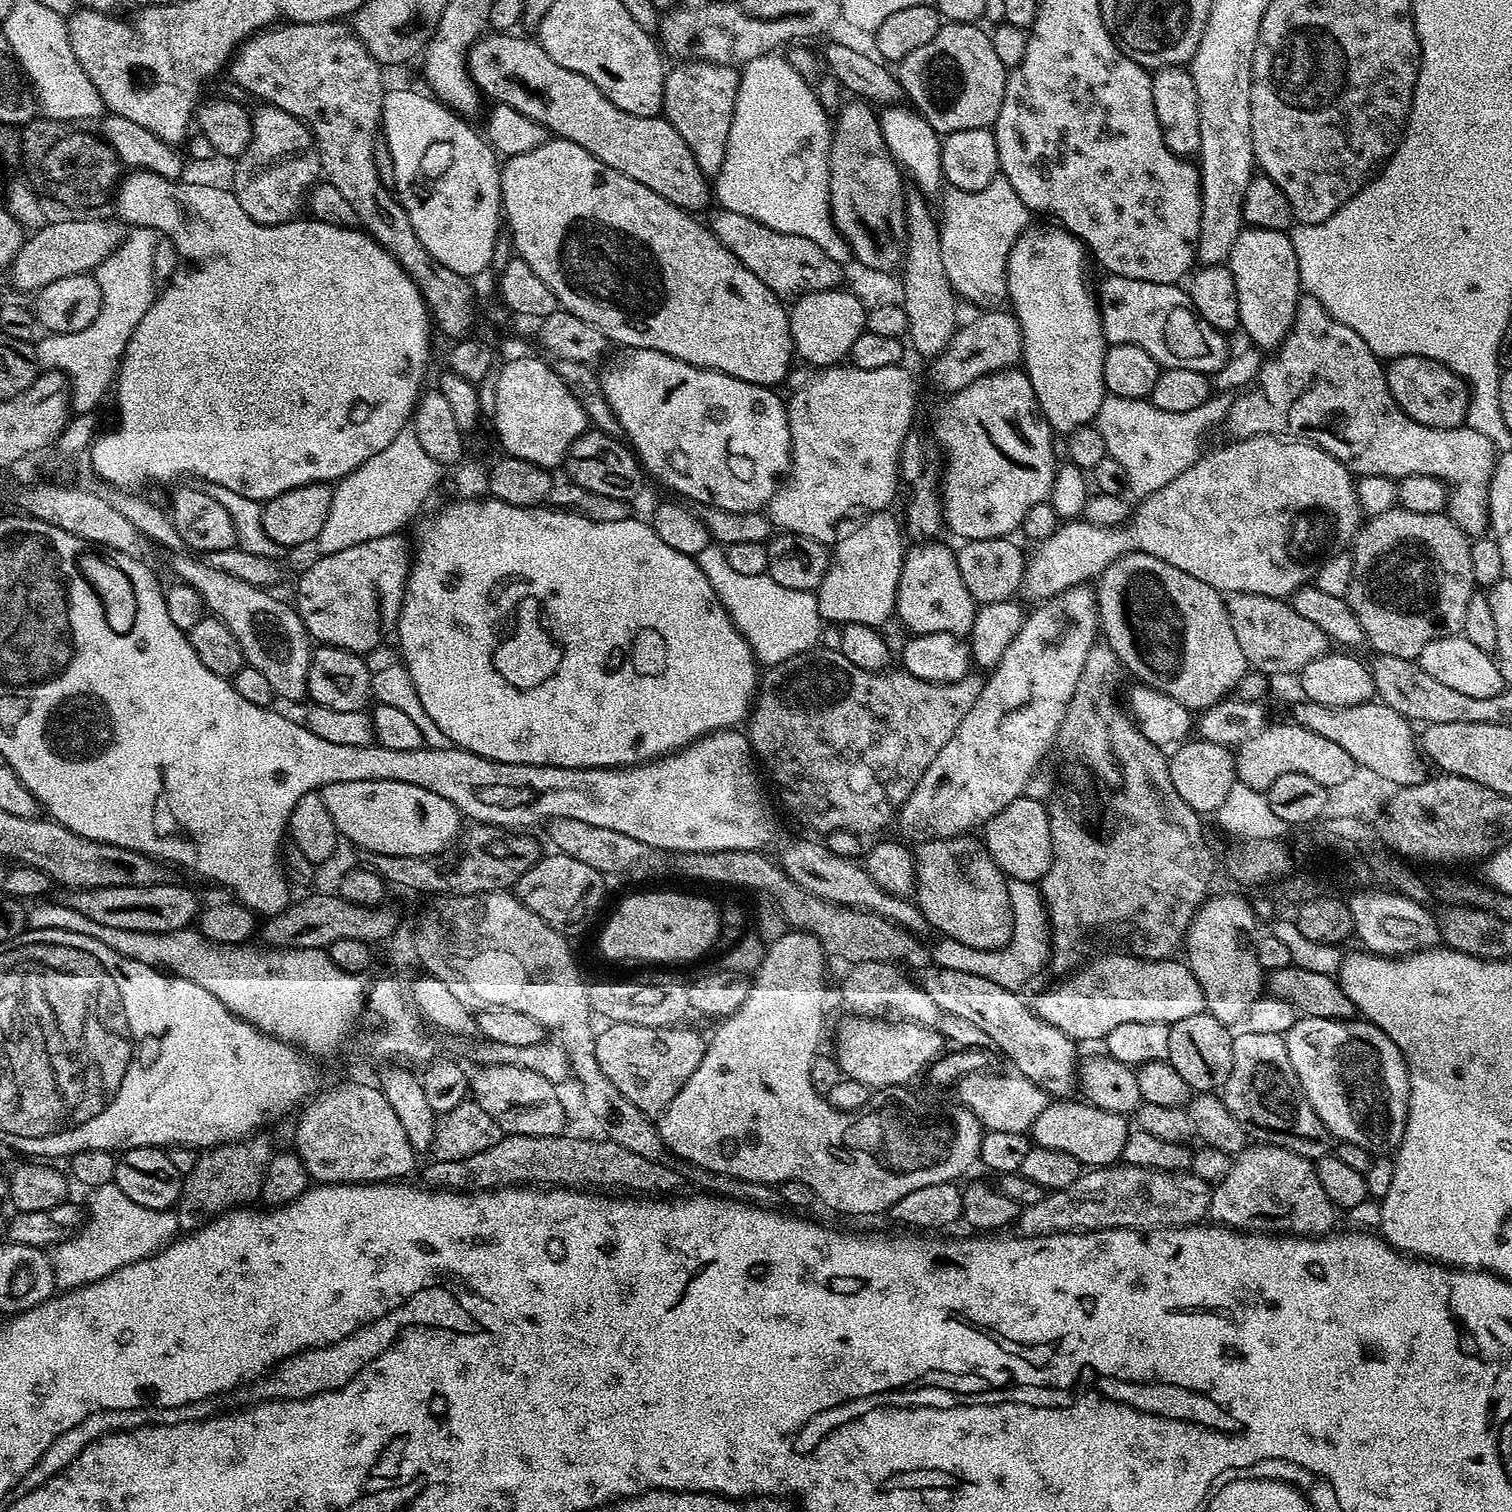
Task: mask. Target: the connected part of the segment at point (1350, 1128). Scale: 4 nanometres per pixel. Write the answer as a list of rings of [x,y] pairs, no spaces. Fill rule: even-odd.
[[[1313,1016],[1297,1018],[1283,1038],[1290,1054],[1290,1066],[1294,1066],[1294,1074],[1298,1074],[1298,1082],[1310,1106],[1314,1106],[1314,1114],[1322,1118],[1329,1137],[1342,1144],[1362,1146],[1362,1150],[1376,1158],[1395,1153],[1406,1130],[1410,1098],[1408,1064],[1395,1042],[1381,1028],[1375,1028],[1363,1018],[1331,1020]]]

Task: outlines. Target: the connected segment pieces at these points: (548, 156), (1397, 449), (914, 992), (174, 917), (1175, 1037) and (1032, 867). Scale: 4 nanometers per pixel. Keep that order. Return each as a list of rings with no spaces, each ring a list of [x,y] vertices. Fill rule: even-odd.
[[[549,138],[542,146],[526,154],[510,156],[503,161],[500,169],[500,203],[506,228],[512,231],[510,241],[515,255],[524,259],[533,268],[534,274],[553,291],[563,311],[598,326],[598,330],[602,330],[602,334],[613,345],[658,350],[693,364],[695,368],[712,368],[715,372],[730,374],[751,384],[780,386],[785,383],[788,372],[794,367],[794,349],[788,325],[789,309],[783,308],[780,305],[783,304],[781,297],[775,296],[766,282],[754,278],[754,274],[750,274],[750,270],[746,270],[746,266],[742,266],[742,262],[738,262],[738,258],[734,258],[734,254],[730,254],[730,250],[718,242],[711,227],[707,223],[699,224],[696,221],[699,219],[693,213],[674,206],[674,202],[662,198],[662,194],[654,194],[654,190],[642,186],[642,182],[634,182],[634,178],[626,178],[626,174],[618,174],[618,170],[598,162],[598,158],[582,150],[582,146],[559,138]]]
[[[1304,294],[1296,304],[1296,317],[1292,323],[1292,331],[1288,337],[1280,344],[1279,352],[1276,354],[1280,362],[1284,364],[1286,358],[1316,358],[1318,368],[1316,368],[1316,384],[1312,388],[1306,386],[1298,400],[1292,404],[1292,426],[1290,428],[1300,428],[1297,440],[1305,441],[1309,444],[1316,444],[1322,450],[1326,450],[1338,462],[1342,462],[1357,477],[1362,476],[1390,476],[1399,478],[1410,474],[1426,474],[1447,485],[1446,492],[1446,515],[1451,518],[1470,538],[1483,536],[1489,531],[1488,522],[1488,487],[1492,472],[1496,469],[1496,458],[1498,449],[1486,438],[1486,434],[1478,434],[1471,426],[1461,426],[1450,429],[1431,429],[1430,426],[1419,425],[1414,422],[1406,413],[1402,412],[1398,402],[1387,389],[1387,374],[1385,365],[1381,357],[1375,356],[1342,322],[1338,322],[1318,302],[1318,298]]]
[[[858,962],[851,965],[840,988],[840,996],[849,1008],[847,1011],[874,1020],[935,1025],[942,1013],[938,1006],[934,1006],[934,998],[930,998],[930,994],[926,994],[926,990],[922,990],[919,983],[913,977],[911,980],[900,968],[903,967],[896,962]]]
[[[172,883],[74,888],[63,893],[62,902],[67,908],[86,914],[86,918],[90,918],[90,922],[98,922],[98,926],[114,926],[114,930],[135,932],[177,932],[197,919],[202,903],[186,885]]]
[[[1207,1010],[1198,1014],[1190,1014],[1190,1018],[1182,1018],[1182,1022],[1168,1025],[1170,1034],[1170,1050],[1167,1062],[1178,1070],[1178,1075],[1186,1081],[1186,1086],[1193,1093],[1219,1093],[1224,1087],[1226,1078],[1230,1078],[1230,1070],[1234,1066],[1233,1033],[1229,1025],[1218,1022]]]
[[[1025,794],[1010,802],[1000,813],[994,814],[982,828],[982,843],[990,858],[1009,880],[1021,880],[1036,884],[1050,870],[1052,843],[1050,842],[1050,818],[1043,803],[1031,800]]]

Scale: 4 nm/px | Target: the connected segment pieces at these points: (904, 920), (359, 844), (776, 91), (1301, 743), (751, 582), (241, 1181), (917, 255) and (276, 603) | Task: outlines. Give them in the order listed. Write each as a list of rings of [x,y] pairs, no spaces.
[[[796,840],[786,845],[784,853],[778,856],[780,867],[795,884],[802,886],[802,890],[830,904],[844,904],[847,908],[864,908],[867,912],[877,912],[895,924],[901,924],[913,934],[920,934],[920,931],[928,928],[928,919],[922,914],[919,904],[902,896],[886,894],[886,890],[882,890],[882,886],[878,886],[874,878],[866,874],[863,863],[840,857],[824,842],[816,840]]]
[[[345,778],[322,788],[326,810],[334,818],[337,833],[343,839],[345,836],[349,845],[378,856],[432,856],[443,852],[459,837],[462,817],[446,798],[438,798],[438,794],[430,794],[430,790],[422,790],[422,786],[410,782],[352,779]]]
[[[748,66],[740,72],[740,89],[730,138],[726,142],[726,158],[722,162],[722,170],[714,177],[715,203],[726,210],[734,210],[734,214],[754,218],[762,222],[762,226],[770,226],[770,230],[810,238],[810,242],[822,246],[831,260],[843,266],[850,259],[848,243],[836,231],[828,201],[830,116],[824,112],[809,85],[794,82],[791,71],[758,72],[752,68],[755,67]]]
[[[1269,723],[1254,738],[1246,738],[1235,749],[1236,779],[1254,790],[1267,793],[1274,778],[1282,778],[1282,774],[1306,774],[1306,778],[1314,778],[1324,788],[1341,785],[1346,778],[1354,774],[1358,765],[1342,750],[1342,746],[1330,742],[1330,738],[1322,738],[1322,734],[1314,734],[1314,730],[1306,730],[1301,724]]]
[[[720,546],[703,548],[694,559],[706,574],[710,586],[714,586],[714,594],[718,594],[728,617],[752,647],[761,665],[781,664],[786,662],[786,658],[811,652],[821,643],[822,621],[815,591],[790,590],[790,586],[778,586],[778,582],[774,582],[767,574],[737,574],[726,562],[724,548]]]
[[[253,1134],[230,1144],[218,1144],[199,1153],[193,1172],[184,1176],[180,1203],[175,1207],[181,1229],[195,1230],[233,1208],[260,1200],[264,1173],[274,1155],[271,1138],[260,1135],[264,1134]]]
[[[919,190],[909,191],[904,197],[904,205],[906,206],[906,234],[908,238],[904,247],[904,263],[902,265],[902,279],[905,286],[905,302],[903,305],[906,310],[906,318],[908,319],[907,339],[910,341],[911,351],[913,348],[920,356],[935,358],[952,341],[952,335],[957,330],[956,304],[958,305],[958,297],[953,292],[950,282],[944,273],[940,225],[937,215],[935,217],[932,214],[932,208],[928,205],[928,200],[929,197]]]
[[[187,551],[177,552],[167,557],[168,564],[172,567],[172,572],[176,575],[175,579],[179,583],[187,584],[193,588],[204,600],[205,609],[217,620],[224,623],[234,634],[238,642],[240,652],[244,655],[244,664],[254,670],[259,670],[261,674],[270,681],[273,693],[284,700],[304,700],[308,695],[308,667],[312,657],[312,648],[310,647],[310,637],[307,630],[304,629],[304,623],[301,622],[295,607],[284,600],[279,600],[276,596],[271,596],[271,591],[254,586],[250,582],[242,582],[242,578],[234,578],[234,574],[225,574],[222,570],[214,570],[205,559],[197,558]]]

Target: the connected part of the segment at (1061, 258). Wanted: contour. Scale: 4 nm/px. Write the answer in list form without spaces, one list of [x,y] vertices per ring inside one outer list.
[[[1029,226],[1024,229],[1024,233],[1017,238],[1014,246],[1010,250],[1008,259],[1008,300],[1010,301],[1011,311],[1014,313],[1020,329],[1022,330],[1022,342],[1024,343],[1024,355],[1022,357],[1023,371],[1027,372],[1030,378],[1030,386],[1034,386],[1034,394],[1046,422],[1052,428],[1053,433],[1067,434],[1074,431],[1078,426],[1091,424],[1095,421],[1099,413],[1099,407],[1106,395],[1104,386],[1104,353],[1106,351],[1106,341],[1104,338],[1104,327],[1100,321],[1100,306],[1097,293],[1088,285],[1088,264],[1090,256],[1084,244],[1072,232],[1067,232],[1062,226],[1051,226],[1052,228],[1035,228]]]

